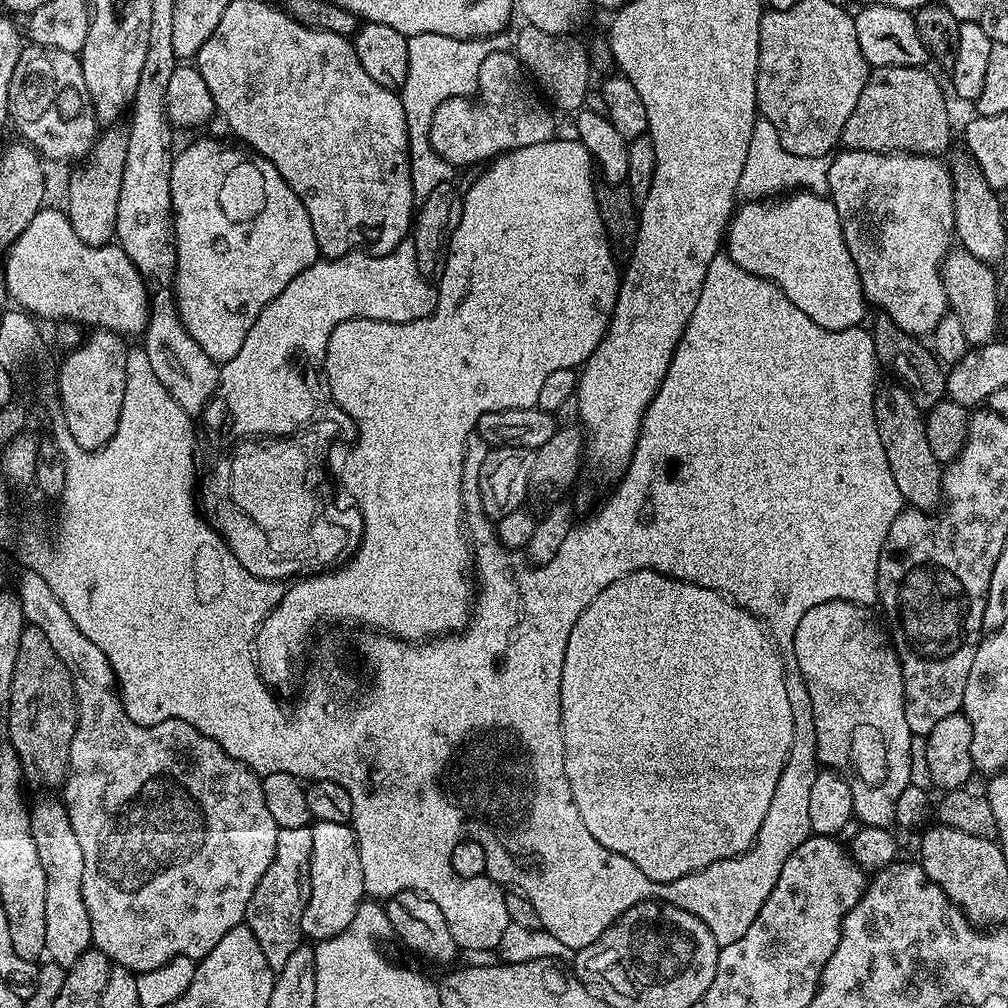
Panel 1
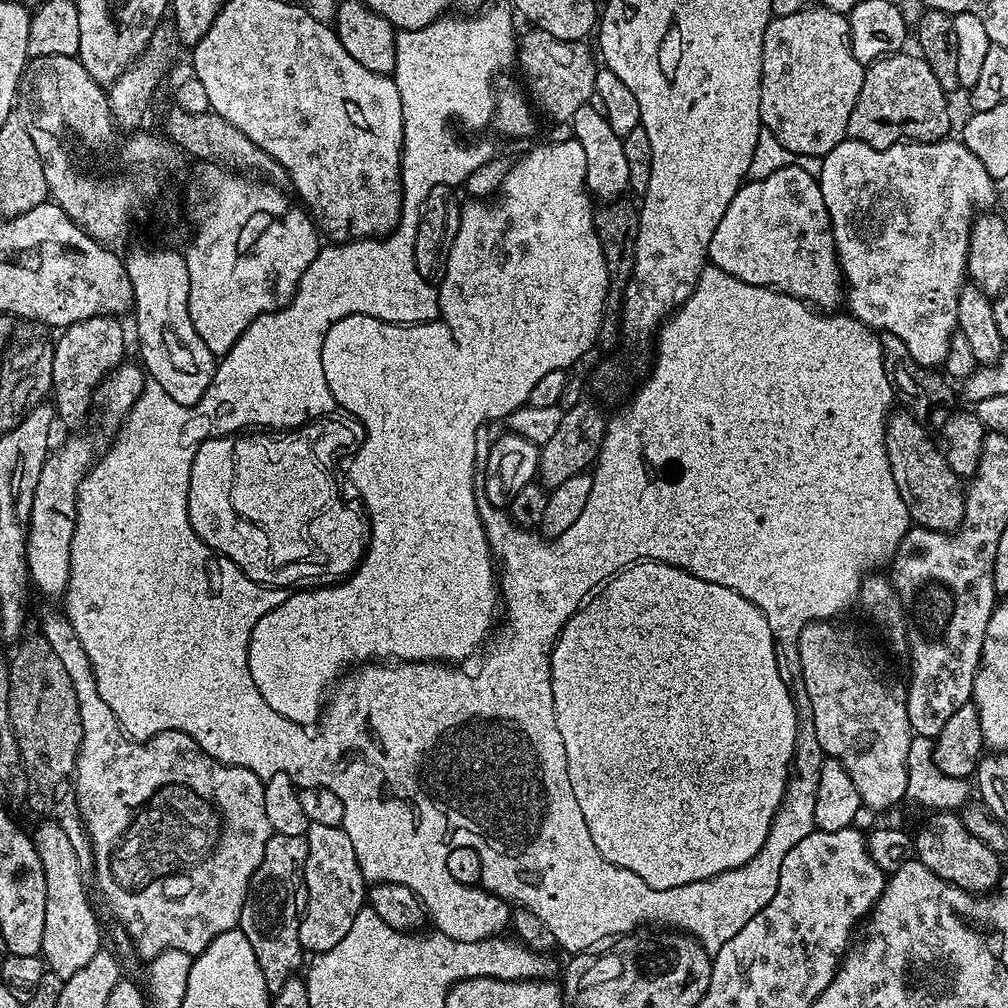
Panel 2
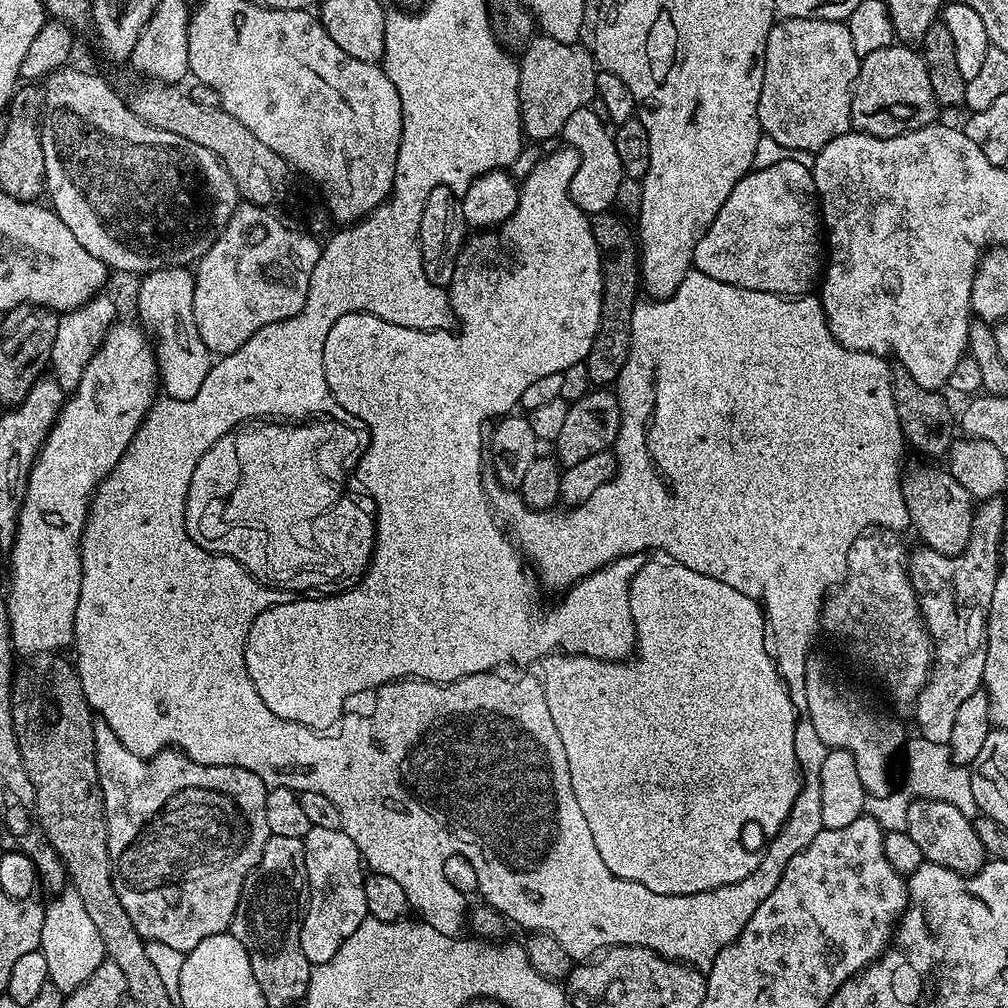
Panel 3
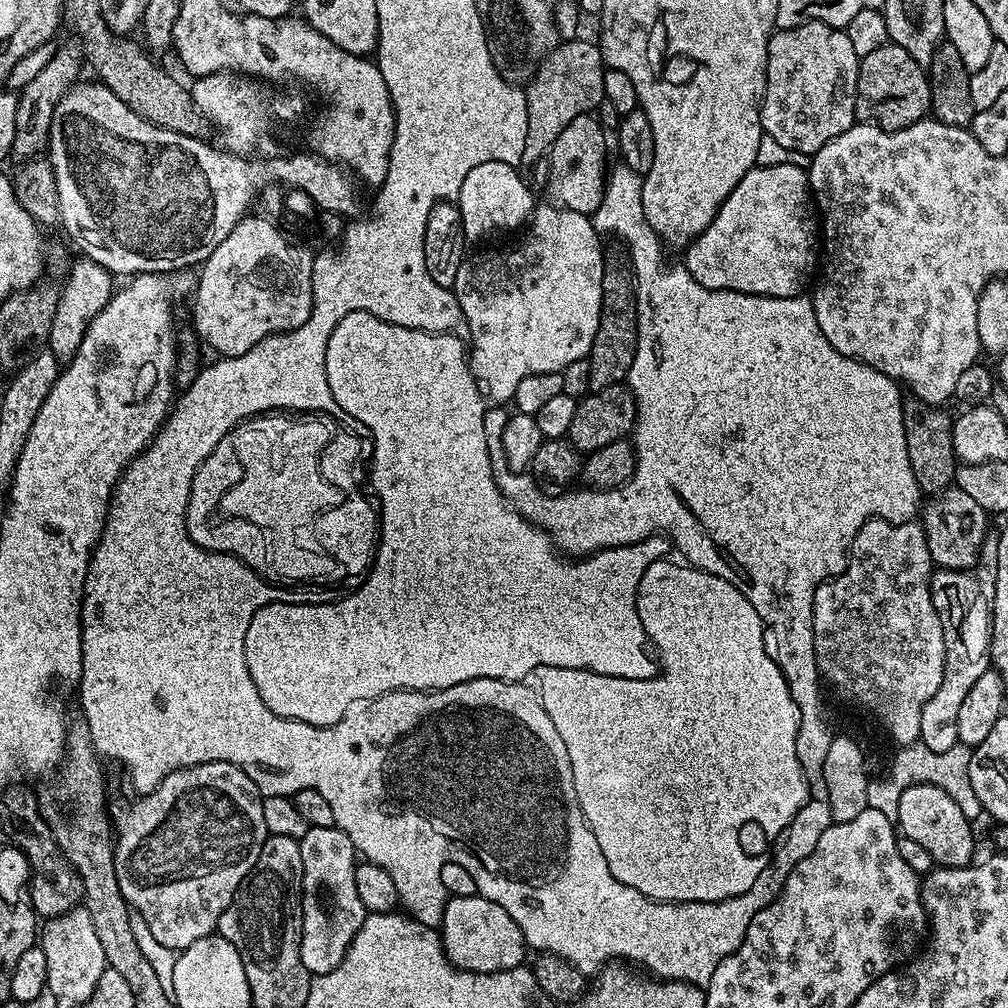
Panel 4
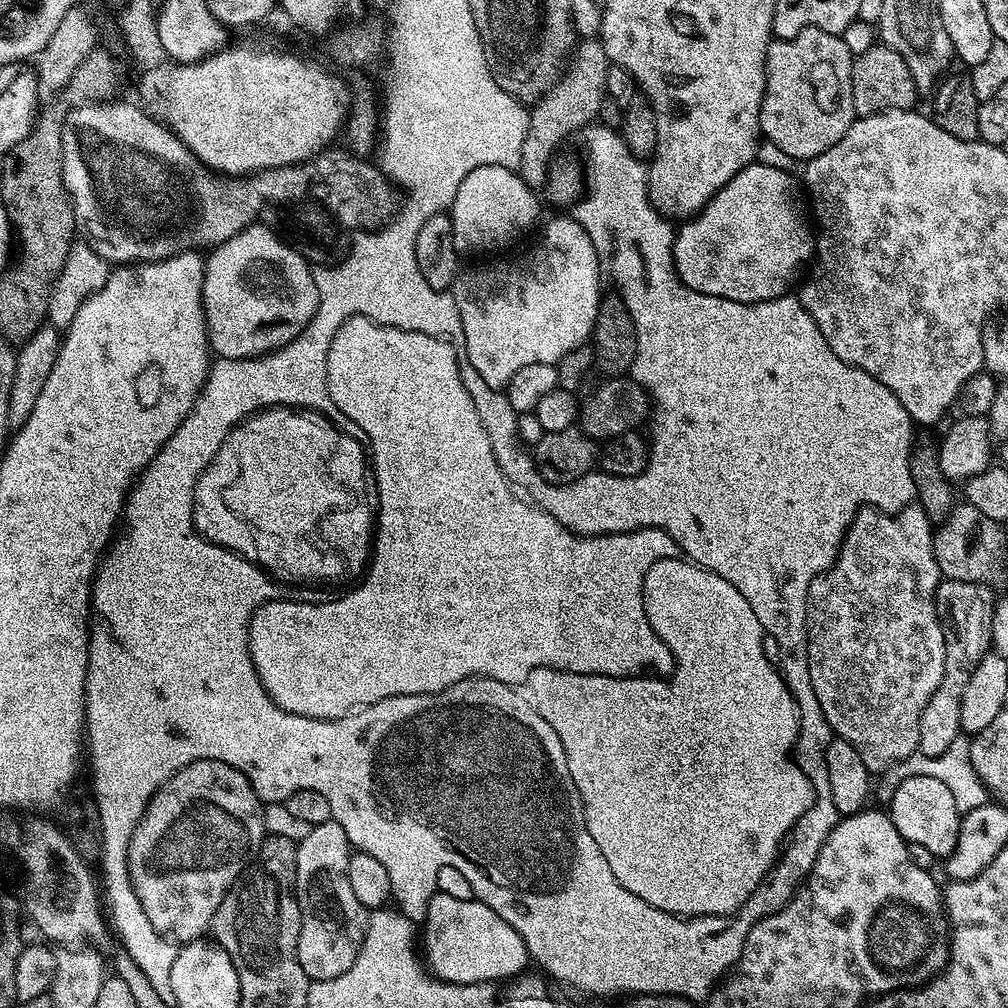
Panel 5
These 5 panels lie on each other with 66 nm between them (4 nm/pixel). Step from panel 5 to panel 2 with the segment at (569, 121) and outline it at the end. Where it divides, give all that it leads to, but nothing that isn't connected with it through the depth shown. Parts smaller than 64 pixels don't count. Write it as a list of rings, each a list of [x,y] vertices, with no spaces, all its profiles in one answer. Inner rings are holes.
[[[530,28],[517,43],[517,63],[533,103],[556,120],[571,121],[580,106],[595,95],[598,64],[583,41],[562,41],[540,29]]]

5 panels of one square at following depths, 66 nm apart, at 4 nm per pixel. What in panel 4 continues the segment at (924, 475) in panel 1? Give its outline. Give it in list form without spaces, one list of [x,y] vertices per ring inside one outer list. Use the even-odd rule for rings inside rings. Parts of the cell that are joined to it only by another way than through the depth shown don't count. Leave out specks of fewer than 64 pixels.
[[[955,486],[935,493],[929,500],[932,501],[929,504],[927,501],[922,508],[922,523],[933,565],[937,569],[949,568],[955,572],[975,569],[980,563],[980,551],[984,540],[990,534],[989,513],[984,512],[982,506],[978,506],[978,502],[970,498],[970,494]]]

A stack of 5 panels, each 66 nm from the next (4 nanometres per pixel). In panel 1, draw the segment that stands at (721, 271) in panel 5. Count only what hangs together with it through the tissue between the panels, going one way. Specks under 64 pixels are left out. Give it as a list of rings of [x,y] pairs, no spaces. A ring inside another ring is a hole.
[[[792,190],[783,198],[771,202],[764,198],[744,202],[741,208],[739,205],[733,211],[728,221],[726,254],[742,270],[771,280],[786,294],[786,298],[790,298],[790,302],[794,302],[794,306],[798,306],[798,310],[802,310],[802,314],[806,314],[806,318],[826,330],[837,332],[865,323],[864,311],[869,311],[870,305],[864,298],[864,287],[854,266],[854,258],[850,258],[850,250],[846,250],[846,238],[842,234],[838,210],[834,210],[834,202],[827,195]]]

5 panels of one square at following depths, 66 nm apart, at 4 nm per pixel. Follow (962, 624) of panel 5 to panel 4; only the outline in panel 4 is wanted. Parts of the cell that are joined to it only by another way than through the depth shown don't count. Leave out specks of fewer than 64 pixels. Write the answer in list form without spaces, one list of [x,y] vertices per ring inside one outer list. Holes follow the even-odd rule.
[[[989,534],[980,551],[980,563],[974,571],[955,572],[941,568],[932,573],[932,601],[942,622],[946,646],[946,662],[942,686],[926,706],[922,706],[922,726],[919,741],[932,751],[946,751],[960,744],[958,738],[958,709],[974,682],[990,668],[990,641],[992,638],[992,603],[998,566],[998,535]]]

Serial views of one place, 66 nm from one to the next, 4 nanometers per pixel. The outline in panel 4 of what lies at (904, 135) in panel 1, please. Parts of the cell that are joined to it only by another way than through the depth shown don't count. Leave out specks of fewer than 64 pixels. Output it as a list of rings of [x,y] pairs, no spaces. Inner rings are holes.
[[[889,42],[860,57],[856,87],[857,121],[876,124],[889,130],[905,128],[925,119],[931,110],[932,87],[925,65],[910,58],[910,54],[902,50],[902,46]]]

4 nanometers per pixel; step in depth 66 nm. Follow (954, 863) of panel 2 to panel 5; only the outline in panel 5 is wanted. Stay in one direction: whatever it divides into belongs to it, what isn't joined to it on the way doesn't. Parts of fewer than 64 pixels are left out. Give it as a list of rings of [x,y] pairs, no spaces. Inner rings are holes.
[[[906,778],[893,794],[890,815],[904,841],[908,844],[926,846],[926,850],[930,850],[930,854],[938,858],[947,858],[958,842],[961,809],[956,806],[950,787],[936,778]]]

